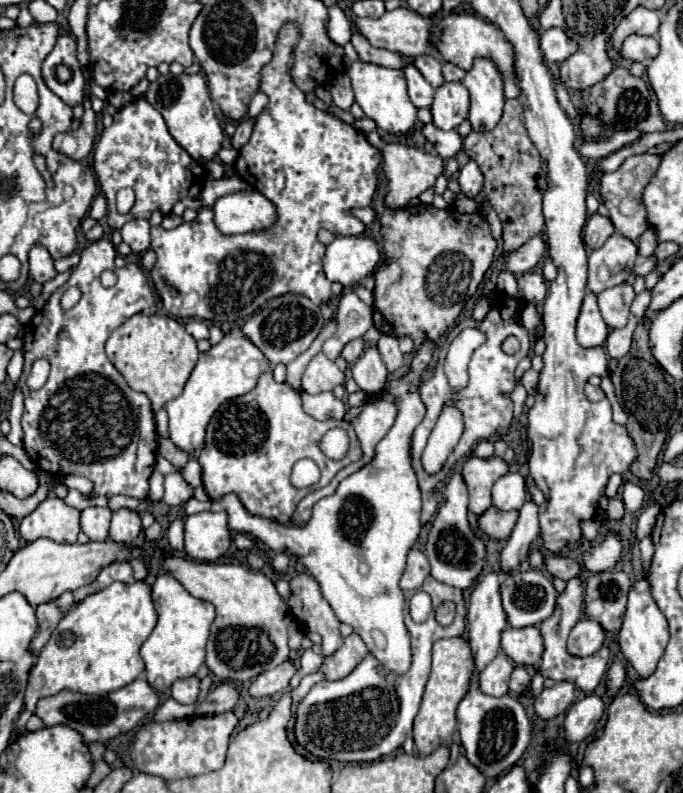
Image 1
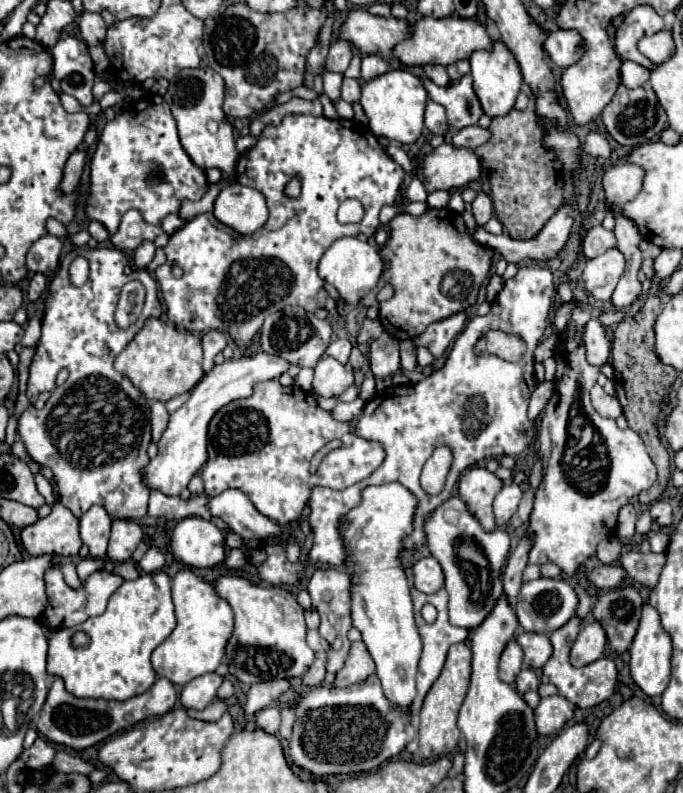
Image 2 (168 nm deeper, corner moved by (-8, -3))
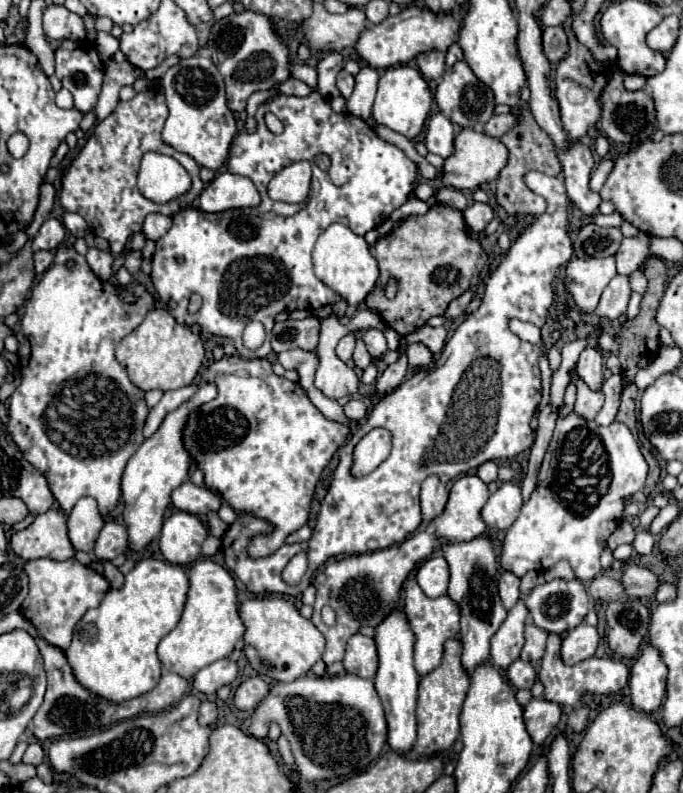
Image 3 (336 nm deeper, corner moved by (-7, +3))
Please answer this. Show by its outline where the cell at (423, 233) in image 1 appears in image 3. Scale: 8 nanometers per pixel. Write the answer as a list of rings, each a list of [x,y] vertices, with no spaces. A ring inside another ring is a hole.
[[[443,204],[431,206],[425,216],[403,220],[397,230],[371,246],[371,254],[379,262],[381,276],[375,290],[365,298],[365,304],[401,336],[421,328],[431,316],[443,316],[453,298],[477,286],[479,274],[487,264],[487,254],[471,238],[463,214]],[[391,278],[397,280],[397,294],[393,300],[387,300],[385,286]]]

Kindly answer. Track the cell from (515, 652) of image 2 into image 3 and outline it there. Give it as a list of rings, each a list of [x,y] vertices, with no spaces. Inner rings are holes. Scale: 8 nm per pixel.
[[[519,598],[519,602],[511,608],[501,628],[491,638],[491,662],[499,668],[507,668],[513,660],[519,658],[519,652],[523,648],[523,626],[527,618],[527,606],[525,598]]]

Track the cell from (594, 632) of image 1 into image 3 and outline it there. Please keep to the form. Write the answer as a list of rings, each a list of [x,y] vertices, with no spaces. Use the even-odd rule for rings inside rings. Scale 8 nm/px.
[[[579,624],[575,630],[567,632],[567,636],[563,636],[561,640],[561,660],[567,666],[579,664],[587,658],[591,658],[597,650],[599,644],[599,634],[597,628],[587,626],[587,624]]]

